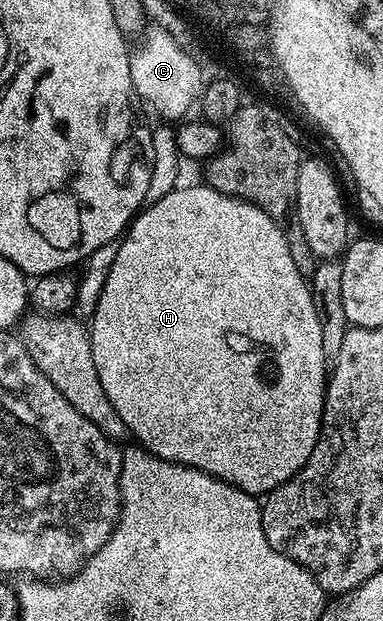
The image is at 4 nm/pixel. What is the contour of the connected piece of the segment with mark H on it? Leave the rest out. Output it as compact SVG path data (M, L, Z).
M207 185L199 186L177 186L164 199L148 203L119 240L118 255L98 297L96 311L90 316L94 365L98 369L98 381L102 381L106 397L110 397L110 405L118 409L118 417L122 417L134 439L136 435L135 442L139 446L160 459L182 463L184 467L195 466L248 495L263 497L294 477L294 473L306 465L310 453L314 453L320 426L324 423L324 392L330 378L330 363L322 349L322 325L312 304L309 280L298 273L298 265L294 265L294 257L290 257L284 227L262 208L247 203L245 199L223 195Z

